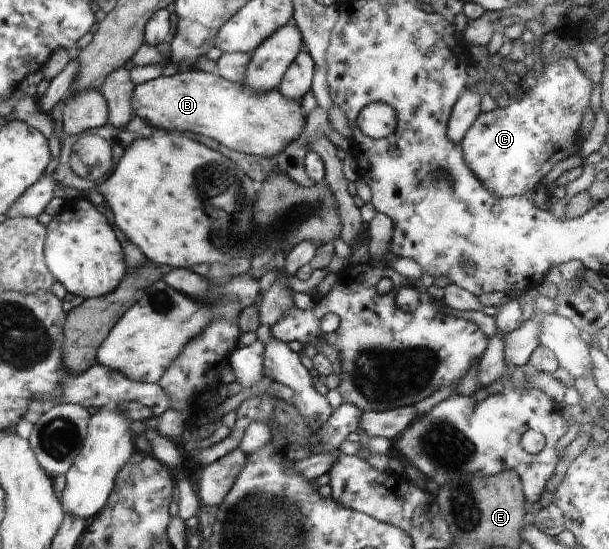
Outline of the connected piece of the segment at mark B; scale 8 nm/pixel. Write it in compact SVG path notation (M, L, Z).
M190 69L178 71L172 76L151 79L140 85L135 85L132 94L132 110L134 115L144 118L154 128L177 133L197 134L217 140L230 150L244 154L270 158L284 151L284 148L296 140L305 126L305 116L300 108L301 103L292 102L280 94L279 89L264 92L260 96L252 94L241 83L230 82L215 73Z

